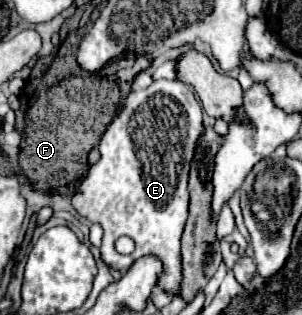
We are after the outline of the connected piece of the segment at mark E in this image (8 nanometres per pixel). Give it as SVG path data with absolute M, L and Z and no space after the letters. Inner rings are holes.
M158 79L148 89L130 91L120 115L108 125L100 139L100 161L90 165L80 179L76 193L72 195L72 207L92 223L100 223L104 239L100 245L102 261L114 269L126 271L142 255L158 255L164 263L164 273L158 281L162 291L178 291L180 281L180 237L188 217L188 169L194 155L196 141L202 133L202 107L194 97L194 91L182 81ZM128 235L134 239L136 249L132 255L120 255L114 249L118 237Z

